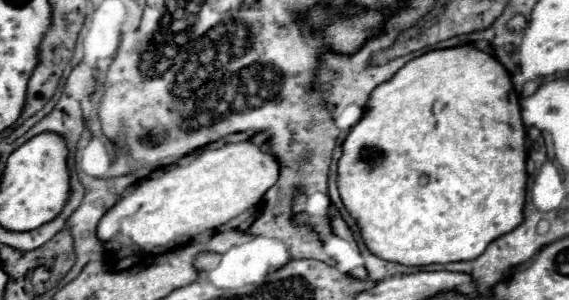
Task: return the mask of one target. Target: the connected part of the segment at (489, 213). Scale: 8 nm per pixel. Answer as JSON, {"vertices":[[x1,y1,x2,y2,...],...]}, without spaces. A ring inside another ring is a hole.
{"vertices":[[456,46,446,50,432,50,414,60,410,60,394,78,380,84,366,106,366,116,352,128,348,138,344,140,342,148,344,154,338,162,338,190,344,206,356,218,362,238,372,254,384,258,388,262,404,264,404,266,428,266,428,264,448,264,460,260,474,260,478,258,486,246,502,234,512,232,522,222,522,210,526,202,526,128,520,116,520,94,514,90,512,78,506,66,486,50,476,46],[364,148,376,148,382,152,380,158,372,162,362,160],[420,176,428,176,426,184,420,184]]}

